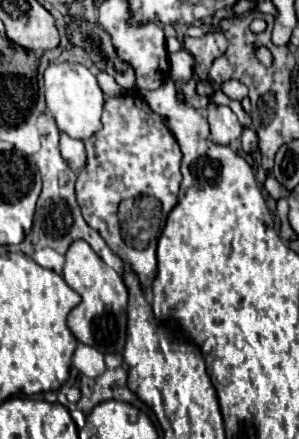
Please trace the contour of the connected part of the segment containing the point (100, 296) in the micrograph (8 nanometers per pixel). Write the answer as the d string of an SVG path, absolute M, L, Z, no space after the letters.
M76 240L70 244L64 254L64 280L66 284L80 294L80 304L72 308L68 314L68 328L72 334L102 354L120 352L126 342L126 306L128 306L128 290L124 280L118 276L114 268L110 268L84 240Z

